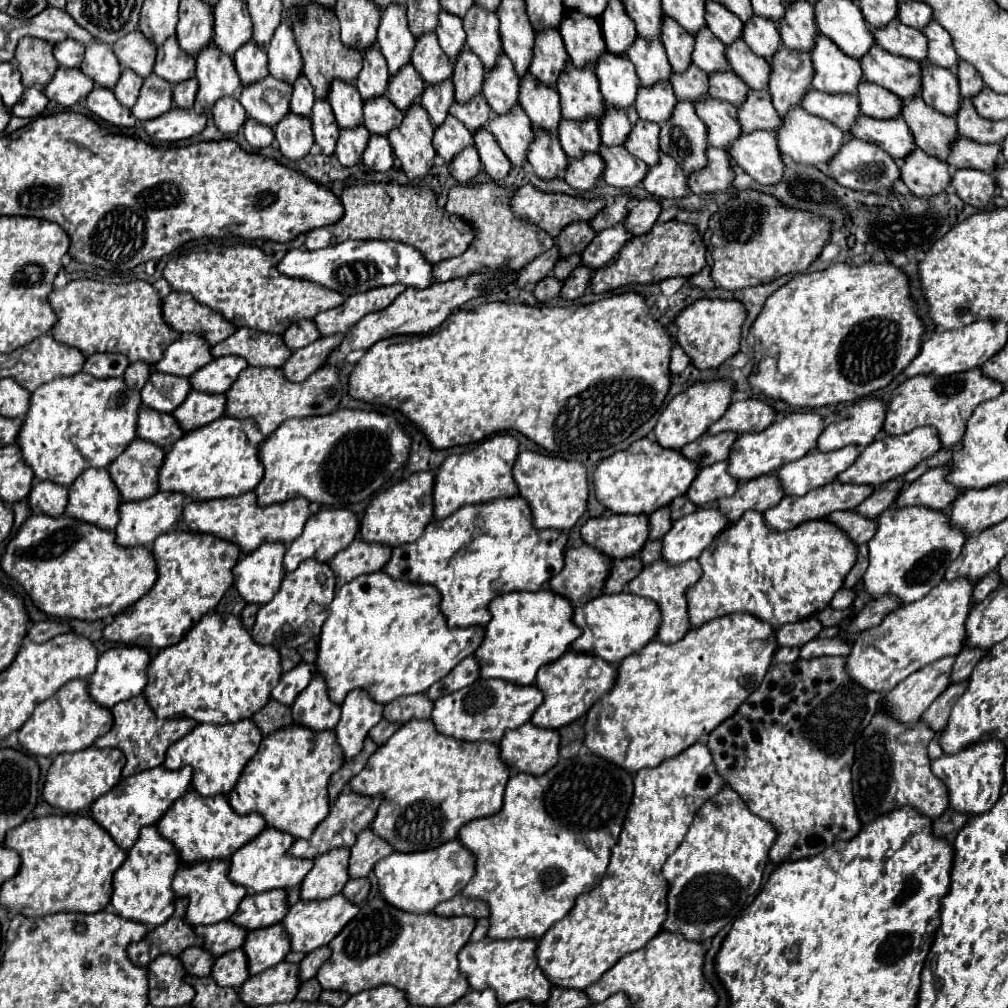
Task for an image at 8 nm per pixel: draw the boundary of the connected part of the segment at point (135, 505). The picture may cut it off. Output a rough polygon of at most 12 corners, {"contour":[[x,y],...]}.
{"contour":[[184,495],[120,505],[116,543],[154,543],[182,521]]}

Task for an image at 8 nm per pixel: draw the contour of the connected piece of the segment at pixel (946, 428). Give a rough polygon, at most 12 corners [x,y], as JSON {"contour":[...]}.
{"contour":[[982,369],[910,377],[894,389],[884,431],[932,425],[942,447],[1004,391]]}

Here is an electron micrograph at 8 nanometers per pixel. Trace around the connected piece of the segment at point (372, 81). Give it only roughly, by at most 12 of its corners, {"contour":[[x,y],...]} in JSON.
{"contour":[[378,47],[364,51],[356,89],[368,101],[384,95],[390,73]]}

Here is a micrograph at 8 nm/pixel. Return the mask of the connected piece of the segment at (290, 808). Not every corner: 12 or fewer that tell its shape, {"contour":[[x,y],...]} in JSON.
{"contour":[[334,731],[266,735],[236,813],[308,839],[344,763]]}

